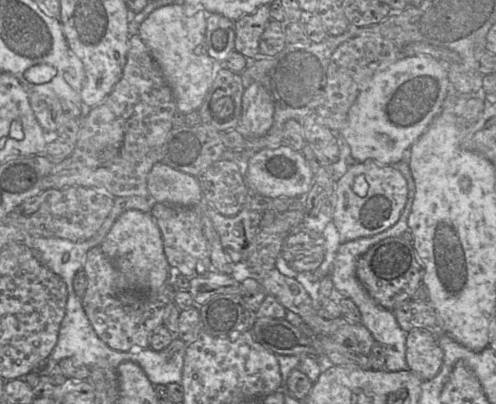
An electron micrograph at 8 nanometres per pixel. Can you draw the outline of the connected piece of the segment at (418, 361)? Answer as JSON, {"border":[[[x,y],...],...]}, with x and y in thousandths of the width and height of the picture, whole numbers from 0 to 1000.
{"border":[[[835,812],[819,832],[821,911],[853,943],[873,938],[887,918],[895,874],[881,837],[853,812]]]}

